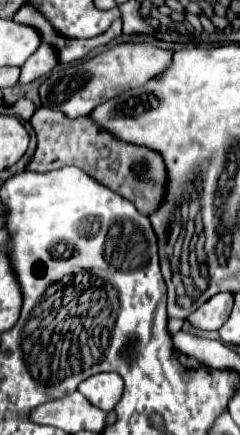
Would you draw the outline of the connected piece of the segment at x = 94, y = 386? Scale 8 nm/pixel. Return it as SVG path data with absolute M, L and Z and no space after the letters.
M97 373L79 385L79 393L103 411L113 411L123 395L123 379L119 373Z

